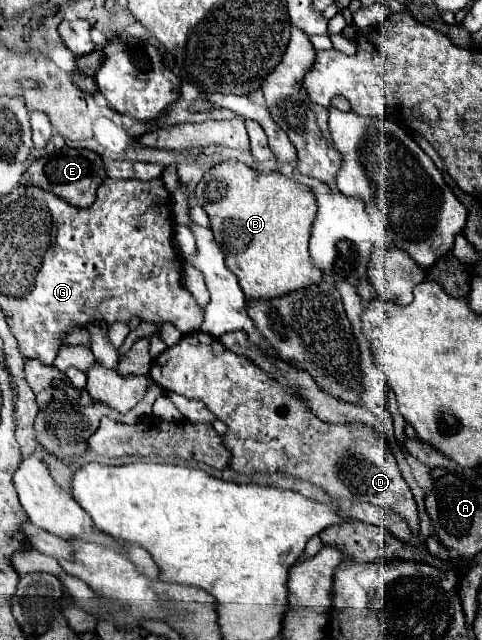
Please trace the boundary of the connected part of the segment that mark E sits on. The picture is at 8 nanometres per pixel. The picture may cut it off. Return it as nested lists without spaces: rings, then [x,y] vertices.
[[[63,148],[51,156],[43,156],[35,160],[21,178],[23,186],[39,186],[45,192],[51,192],[63,198],[67,204],[75,208],[89,208],[95,202],[95,192],[105,178],[105,168],[101,158],[85,148]]]

